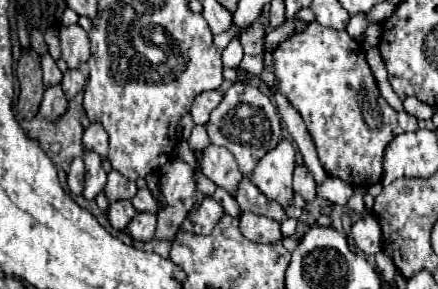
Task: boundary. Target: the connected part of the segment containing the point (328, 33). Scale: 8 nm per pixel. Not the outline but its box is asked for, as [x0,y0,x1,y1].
[271,22,419,186]

